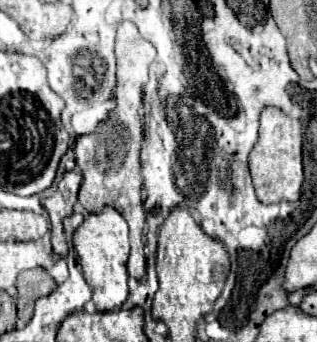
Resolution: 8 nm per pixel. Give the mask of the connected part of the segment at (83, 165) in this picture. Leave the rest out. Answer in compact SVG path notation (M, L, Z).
M121 23L121 33L115 45L117 57L117 85L115 85L115 109L111 111L105 125L97 127L95 133L77 137L75 145L75 161L83 173L83 185L79 189L79 203L89 213L99 213L105 205L115 207L127 221L131 233L131 255L129 255L129 275L143 279L145 277L145 255L143 255L143 227L145 227L145 211L141 197L141 165L139 165L139 149L141 149L141 107L143 107L143 85L147 83L147 69L155 57L155 49L149 41L143 41L135 23Z

